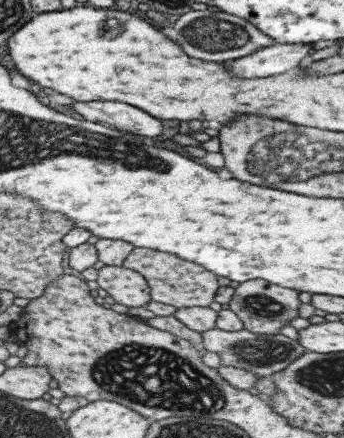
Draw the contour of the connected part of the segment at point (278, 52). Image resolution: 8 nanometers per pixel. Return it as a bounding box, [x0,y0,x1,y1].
[230,44,311,79]

